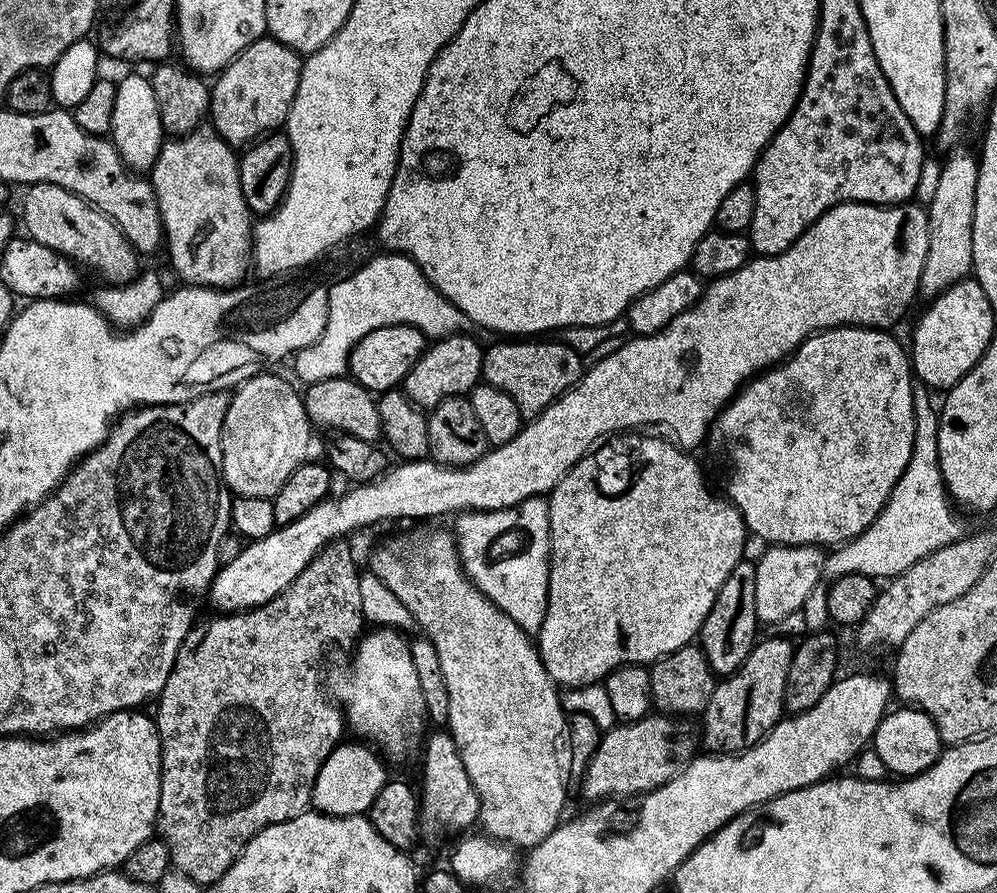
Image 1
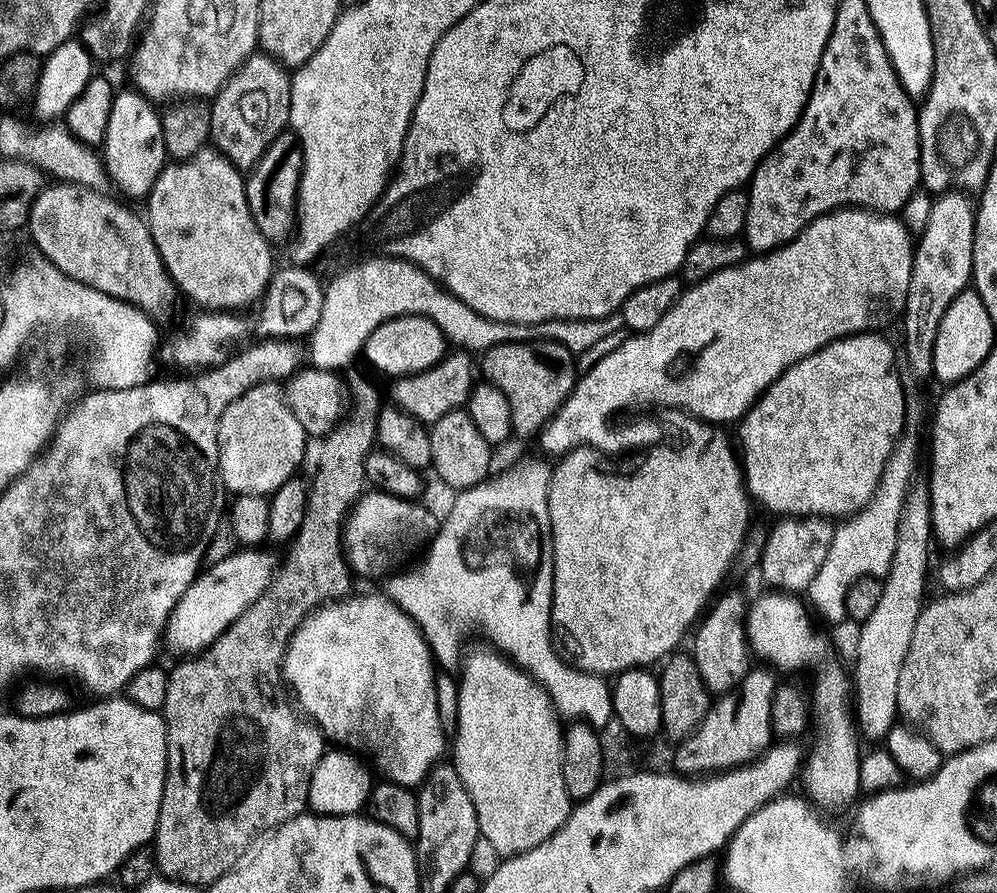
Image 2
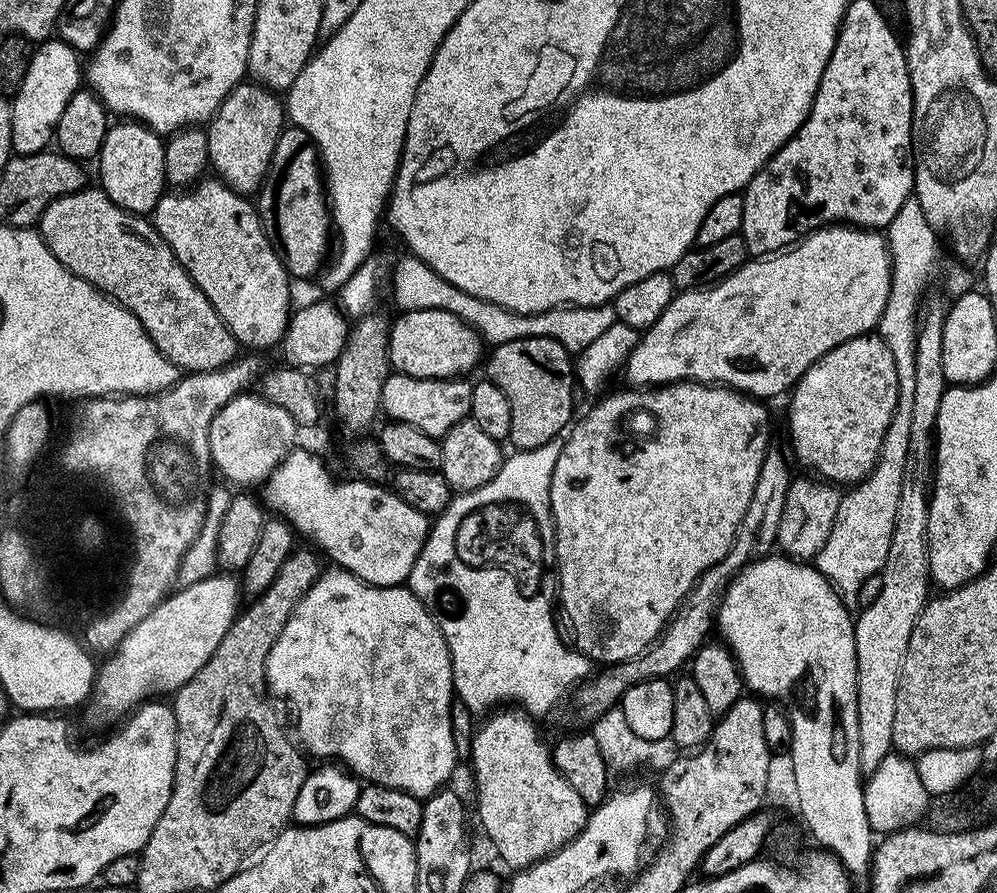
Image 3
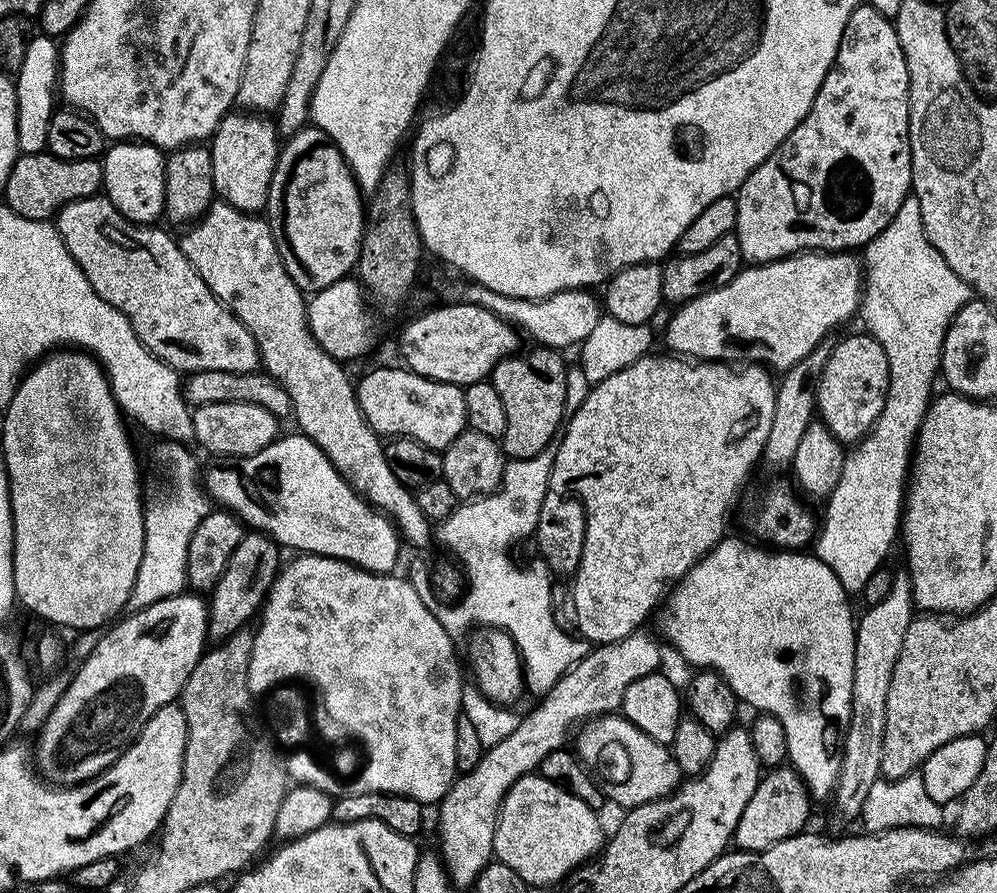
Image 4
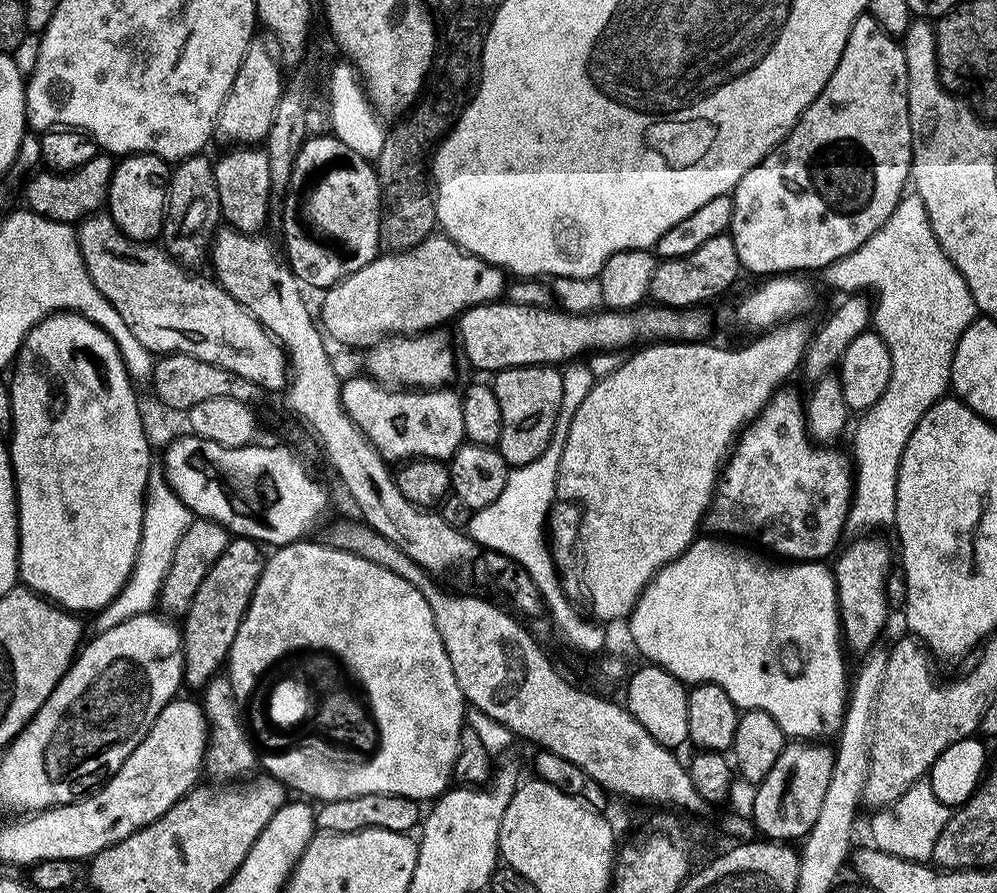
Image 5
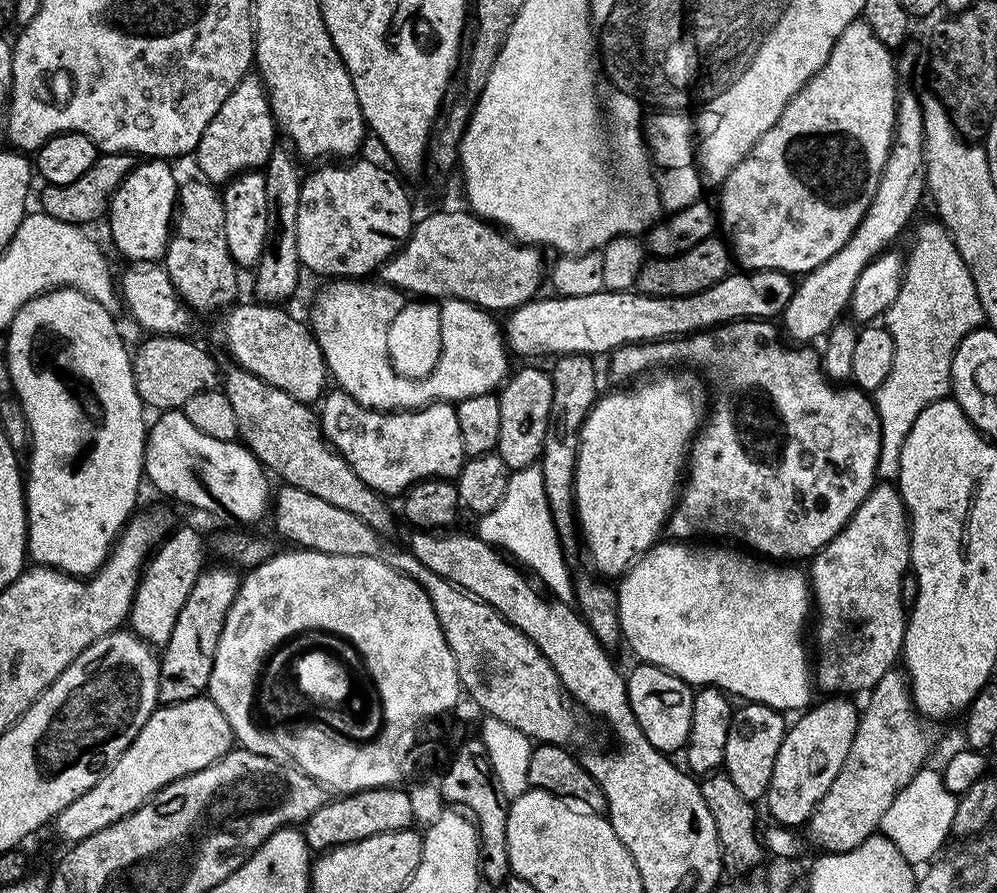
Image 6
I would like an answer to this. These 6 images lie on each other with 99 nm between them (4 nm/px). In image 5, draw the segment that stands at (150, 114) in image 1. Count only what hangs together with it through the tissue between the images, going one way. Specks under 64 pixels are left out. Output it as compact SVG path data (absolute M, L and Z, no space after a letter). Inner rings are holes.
M151 154L125 156L113 167L106 212L130 239L152 242L161 235L164 206L168 202L169 175L169 161Z

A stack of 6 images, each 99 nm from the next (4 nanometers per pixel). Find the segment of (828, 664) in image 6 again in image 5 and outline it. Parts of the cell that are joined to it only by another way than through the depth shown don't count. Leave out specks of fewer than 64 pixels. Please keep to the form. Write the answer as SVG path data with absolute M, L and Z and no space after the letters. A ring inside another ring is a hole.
M856 538L852 545L835 557L836 599L840 601L840 631L849 649L867 654L877 647L876 639L884 632L890 609L887 602L887 576L894 564L894 552L884 540Z

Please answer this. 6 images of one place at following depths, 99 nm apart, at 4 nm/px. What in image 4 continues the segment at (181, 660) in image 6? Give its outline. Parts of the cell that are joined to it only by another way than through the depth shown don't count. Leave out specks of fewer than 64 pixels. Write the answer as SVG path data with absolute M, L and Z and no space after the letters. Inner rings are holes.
M255 530L249 531L240 539L240 545L234 550L222 578L212 587L208 606L208 640L223 642L233 639L236 631L261 611L268 599L268 592L276 581L276 573L282 567L280 560L281 545L271 536Z

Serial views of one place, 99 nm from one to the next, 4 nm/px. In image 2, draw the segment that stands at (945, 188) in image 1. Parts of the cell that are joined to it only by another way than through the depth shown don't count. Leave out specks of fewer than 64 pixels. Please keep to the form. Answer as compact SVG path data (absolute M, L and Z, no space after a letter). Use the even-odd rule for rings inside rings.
M959 190L939 193L932 201L930 218L926 218L926 226L919 229L912 254L910 290L906 294L906 306L902 313L902 321L904 320L904 352L902 348L902 356L903 359L904 356L908 359L909 370L920 380L933 375L932 359L938 342L938 326L942 322L942 314L946 314L946 310L950 310L950 302L954 302L954 298L958 298L958 294L965 292L972 284L975 229L976 209L973 197Z

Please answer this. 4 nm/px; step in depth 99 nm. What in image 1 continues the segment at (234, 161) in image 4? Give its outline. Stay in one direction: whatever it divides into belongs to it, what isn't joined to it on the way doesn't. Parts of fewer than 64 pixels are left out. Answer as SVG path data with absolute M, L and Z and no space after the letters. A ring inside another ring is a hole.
M267 34L246 46L221 68L210 88L210 124L233 149L240 150L261 136L275 133L285 123L298 90L301 53Z

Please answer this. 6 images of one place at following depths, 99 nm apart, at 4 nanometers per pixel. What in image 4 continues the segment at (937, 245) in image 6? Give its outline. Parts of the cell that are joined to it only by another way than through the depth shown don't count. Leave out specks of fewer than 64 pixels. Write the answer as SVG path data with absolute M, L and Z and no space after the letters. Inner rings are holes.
M914 194L904 199L902 206L898 206L898 214L894 214L891 220L881 232L874 237L871 242L866 245L862 252L862 264L866 271L862 276L862 299L858 309L859 319L864 319L863 331L867 335L873 336L874 339L882 346L882 350L886 350L886 358L888 359L888 388L884 410L880 412L879 417L869 429L869 432L845 455L842 474L839 475L838 485L835 486L830 496L827 497L825 506L826 514L822 516L822 527L819 529L818 535L814 540L814 554L822 562L826 562L826 566L830 566L830 570L834 570L836 576L842 582L845 592L849 594L859 593L863 589L868 580L868 576L873 571L881 567L885 563L885 556L900 530L900 519L903 513L904 499L906 496L906 485L910 472L911 457L915 447L915 440L919 435L921 422L927 412L925 396L930 392L930 380L932 378L932 368L937 367L940 361L940 355L944 349L944 339L946 338L946 330L952 324L952 320L956 316L958 310L962 310L962 306L967 304L970 299L970 289L966 282L962 282L962 278L958 278L958 274L954 274L954 270L950 270L950 266L946 266L946 262L942 258L942 254L938 254L938 250L934 250L934 246L926 238L924 227L922 226L922 206L918 206L918 198Z

